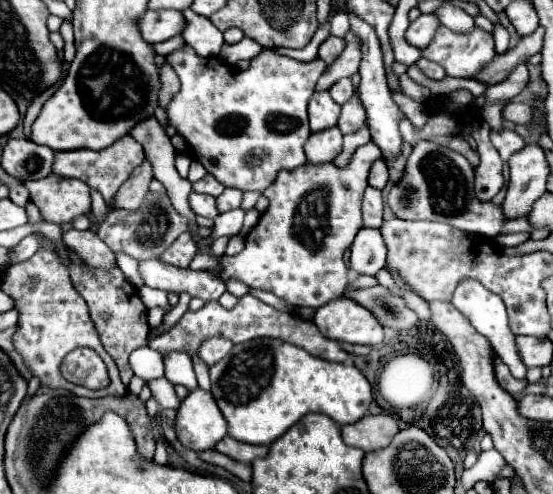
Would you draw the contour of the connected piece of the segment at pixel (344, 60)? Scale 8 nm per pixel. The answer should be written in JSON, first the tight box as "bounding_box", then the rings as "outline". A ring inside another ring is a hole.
{"bounding_box":[317,30,361,90],"outline":[[[351,30],[343,38],[345,38],[345,50],[331,66],[327,66],[325,74],[317,82],[317,90],[329,90],[339,78],[349,78],[359,70],[359,62],[361,62],[359,38]]]}

